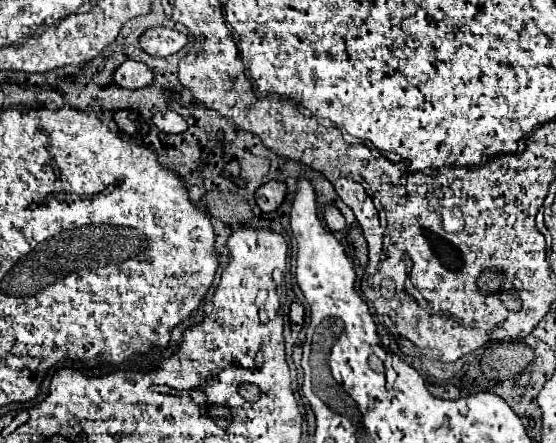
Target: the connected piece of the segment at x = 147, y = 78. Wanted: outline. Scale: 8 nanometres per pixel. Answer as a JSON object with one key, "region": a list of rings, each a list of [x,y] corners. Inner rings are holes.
{"region":[[[126,60],[114,74],[114,80],[128,90],[138,90],[144,86],[150,86],[154,82],[154,74],[152,70],[136,60]]]}

